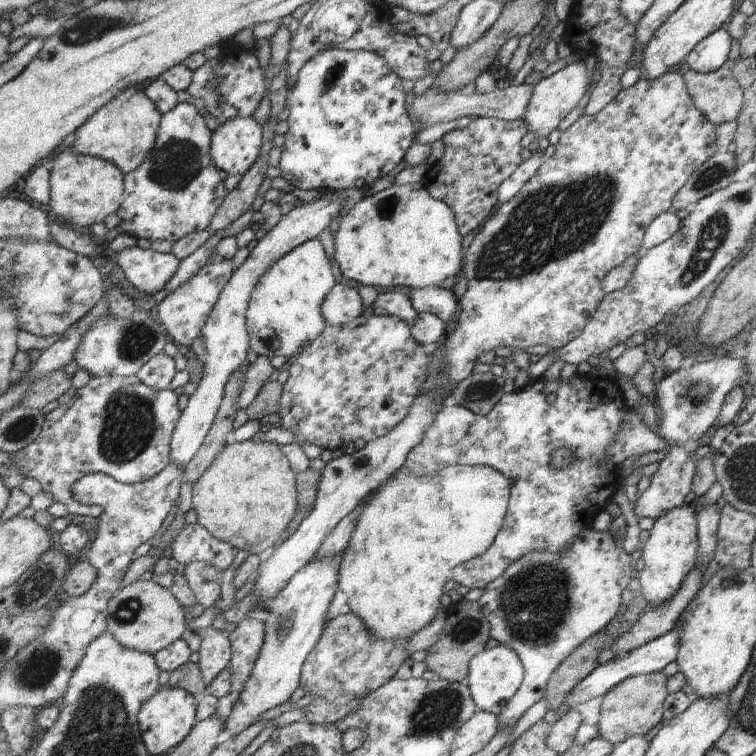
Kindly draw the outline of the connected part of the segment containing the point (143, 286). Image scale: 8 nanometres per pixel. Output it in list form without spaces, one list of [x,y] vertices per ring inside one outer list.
[[[137,246],[112,254],[112,257],[114,263],[122,268],[128,282],[150,295],[165,290],[167,282],[177,274],[181,264],[181,259],[172,252],[159,253]]]

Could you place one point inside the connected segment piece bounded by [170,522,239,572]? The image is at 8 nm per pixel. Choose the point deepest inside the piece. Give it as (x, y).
(195, 543)

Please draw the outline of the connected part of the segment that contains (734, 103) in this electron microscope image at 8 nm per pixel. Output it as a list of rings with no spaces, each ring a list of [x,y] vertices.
[[[687,62],[679,68],[683,74],[693,102],[701,106],[701,114],[714,125],[735,121],[741,110],[741,90],[731,78],[727,66],[708,73],[693,72]]]

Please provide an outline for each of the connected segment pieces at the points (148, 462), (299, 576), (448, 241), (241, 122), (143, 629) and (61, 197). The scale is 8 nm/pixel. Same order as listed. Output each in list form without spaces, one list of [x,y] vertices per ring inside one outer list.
[[[137,375],[93,377],[86,387],[77,390],[68,403],[58,405],[47,413],[39,438],[12,457],[24,470],[24,478],[38,480],[43,489],[54,494],[57,502],[67,506],[69,512],[99,519],[102,514],[79,510],[79,506],[73,506],[73,485],[81,476],[87,476],[91,472],[102,472],[126,485],[155,478],[172,463],[172,436],[181,415],[179,396],[172,390],[155,390],[141,382]]]
[[[342,556],[313,561],[298,570],[278,597],[271,600],[271,608],[262,619],[266,626],[264,645],[251,678],[245,683],[238,700],[235,700],[231,715],[225,720],[228,735],[241,734],[253,726],[267,710],[277,708],[291,700],[293,692],[300,687],[302,670],[309,654],[316,648],[329,618],[331,602],[339,590]]]
[[[422,182],[406,185],[391,185],[374,195],[359,201],[339,219],[338,231],[333,235],[335,260],[342,274],[352,282],[368,288],[388,288],[407,286],[422,289],[441,284],[445,278],[456,278],[463,273],[463,235],[456,221],[456,214],[446,203],[432,197]]]
[[[253,117],[224,122],[212,133],[215,164],[230,175],[244,175],[260,158],[264,128]]]
[[[146,577],[119,590],[109,601],[108,630],[127,648],[139,652],[159,653],[183,638],[187,630],[187,616],[180,599],[167,587],[160,586]]]
[[[69,148],[59,149],[52,158],[52,201],[49,205],[67,225],[84,231],[117,212],[124,201],[125,192],[126,174],[120,167],[104,158],[75,154]]]

